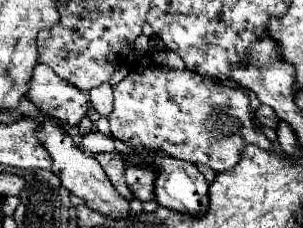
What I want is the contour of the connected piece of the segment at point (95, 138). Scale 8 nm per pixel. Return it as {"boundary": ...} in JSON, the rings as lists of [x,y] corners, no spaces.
{"boundary":[[[99,132],[87,134],[87,136],[83,138],[83,148],[85,148],[87,152],[93,152],[93,154],[97,154],[97,152],[115,152],[113,138],[103,136],[103,134],[99,134]]]}

